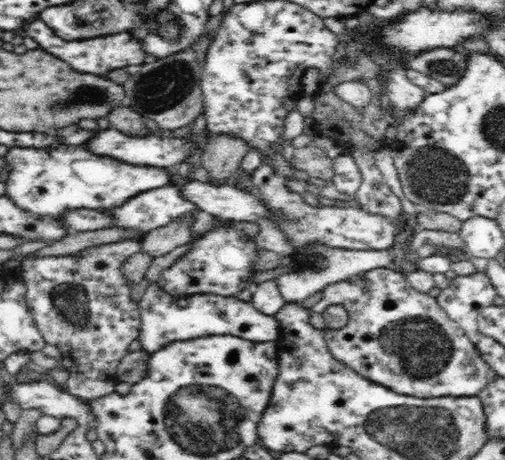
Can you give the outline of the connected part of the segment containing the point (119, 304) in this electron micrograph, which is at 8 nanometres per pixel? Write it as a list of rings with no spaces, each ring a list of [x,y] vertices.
[[[121,240],[117,243],[105,243],[97,245],[77,254],[70,254],[65,256],[55,256],[47,258],[31,258],[27,257],[23,259],[20,263],[19,276],[26,285],[26,304],[28,309],[31,311],[33,321],[37,324],[41,336],[45,338],[45,343],[50,343],[51,345],[57,345],[59,351],[61,352],[61,359],[59,363],[65,367],[69,372],[69,378],[64,386],[65,390],[74,396],[77,396],[83,400],[97,399],[103,397],[104,395],[109,395],[115,392],[115,385],[119,382],[116,375],[115,369],[121,358],[128,352],[130,343],[135,341],[140,334],[140,308],[137,302],[132,302],[130,299],[131,285],[126,283],[124,275],[122,274],[123,262],[130,258],[131,255],[136,254],[142,250],[142,242],[137,240]]]

